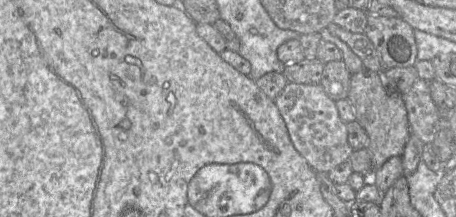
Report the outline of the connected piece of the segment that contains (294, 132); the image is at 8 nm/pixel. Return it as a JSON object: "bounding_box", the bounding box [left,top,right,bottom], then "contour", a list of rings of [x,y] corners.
{"bounding_box":[274,82,354,173],"contour":[[[288,82],[274,101],[294,147],[313,170],[328,173],[348,161],[354,150],[348,143],[347,123],[341,120],[335,101],[325,93],[321,84]]]}

